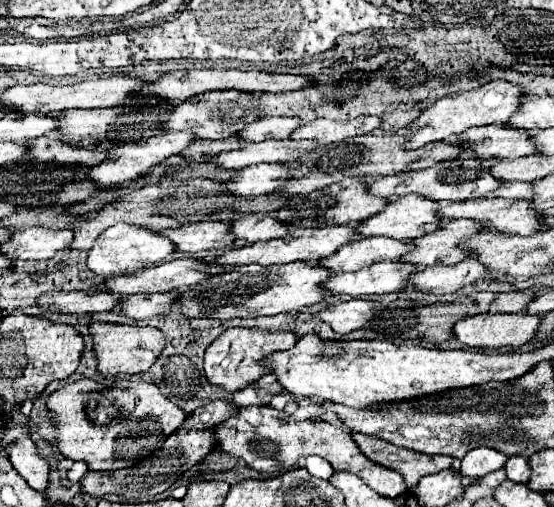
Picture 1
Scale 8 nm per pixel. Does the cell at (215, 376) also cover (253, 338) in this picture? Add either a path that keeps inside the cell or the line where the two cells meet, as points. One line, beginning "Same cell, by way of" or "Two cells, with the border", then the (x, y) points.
Same cell, by way of (231, 373), (240, 352)

